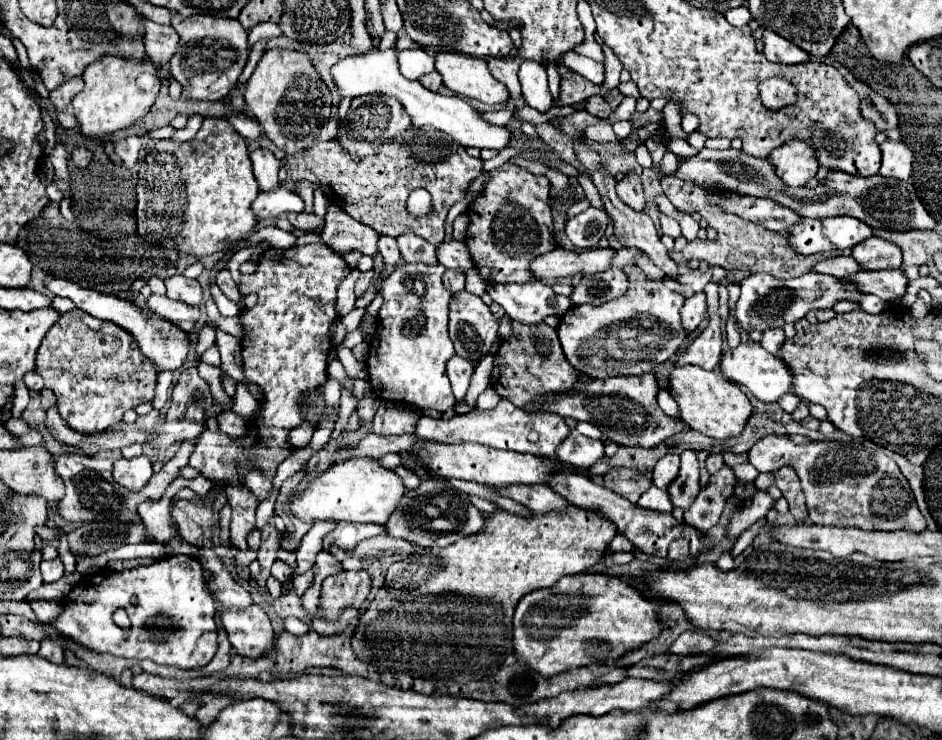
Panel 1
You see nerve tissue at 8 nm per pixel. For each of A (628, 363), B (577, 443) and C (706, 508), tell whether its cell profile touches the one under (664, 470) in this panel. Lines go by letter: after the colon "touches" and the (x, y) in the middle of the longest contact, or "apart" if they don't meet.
A: apart
B: apart
C: apart

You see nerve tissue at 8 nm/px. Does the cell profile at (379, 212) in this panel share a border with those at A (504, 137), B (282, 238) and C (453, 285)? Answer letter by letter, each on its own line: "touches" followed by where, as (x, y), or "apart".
A: touches (441, 131)
B: apart
C: apart

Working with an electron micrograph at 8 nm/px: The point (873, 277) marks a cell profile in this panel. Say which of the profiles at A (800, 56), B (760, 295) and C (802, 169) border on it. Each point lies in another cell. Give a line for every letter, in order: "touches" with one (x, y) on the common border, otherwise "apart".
A: apart
B: touches (855, 285)
C: apart

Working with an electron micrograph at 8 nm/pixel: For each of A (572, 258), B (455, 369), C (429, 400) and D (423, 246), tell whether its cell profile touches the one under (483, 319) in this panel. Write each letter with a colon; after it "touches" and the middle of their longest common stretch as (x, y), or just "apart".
A: apart
B: touches (464, 358)
C: touches (448, 324)
D: apart

